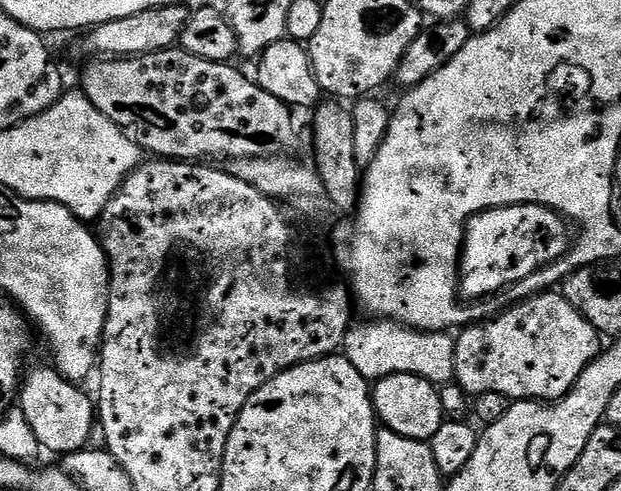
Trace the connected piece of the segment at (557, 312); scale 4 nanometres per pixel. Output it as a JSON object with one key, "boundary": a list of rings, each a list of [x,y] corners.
{"boundary":[[[550,291],[541,293],[479,325],[470,325],[460,330],[456,338],[455,351],[455,381],[464,389],[466,394],[502,393],[510,399],[536,399],[546,403],[556,402],[565,396],[573,384],[583,375],[586,367],[597,358],[603,348],[603,341],[595,327],[567,303],[560,292]]]}

